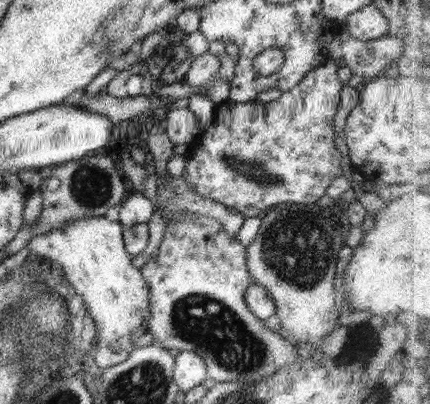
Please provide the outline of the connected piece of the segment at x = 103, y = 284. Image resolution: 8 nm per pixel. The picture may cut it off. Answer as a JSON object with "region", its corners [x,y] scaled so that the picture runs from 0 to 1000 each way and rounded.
{"region":[[[244,535],[193,537],[119,567],[112,577],[79,584],[63,604],[72,634],[88,634],[109,656],[142,656],[151,676],[149,696],[160,703],[160,720],[191,733],[202,772],[223,807],[226,849],[214,859],[214,876],[228,908],[247,911],[274,903],[302,884],[314,861],[312,844],[342,822],[349,785],[349,718],[344,698],[333,688],[326,663],[307,653],[309,636],[291,614],[286,594],[288,557],[279,550],[251,545]]]}

